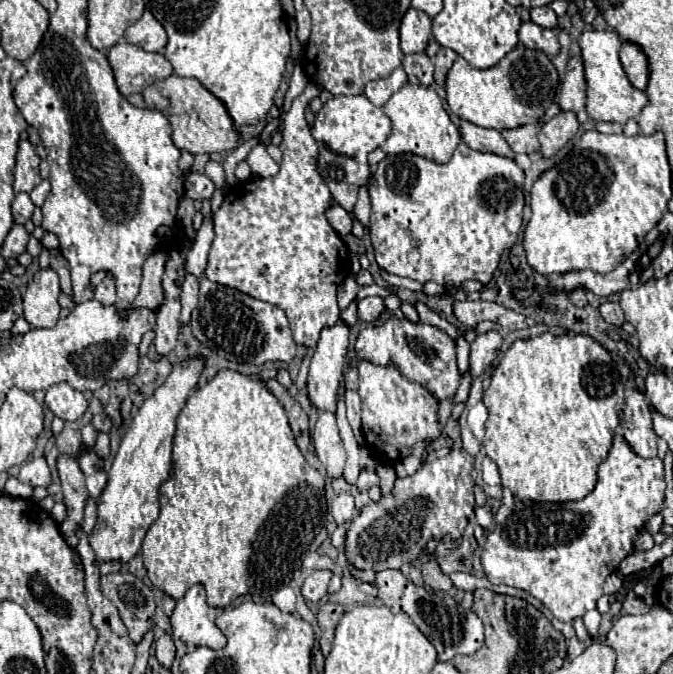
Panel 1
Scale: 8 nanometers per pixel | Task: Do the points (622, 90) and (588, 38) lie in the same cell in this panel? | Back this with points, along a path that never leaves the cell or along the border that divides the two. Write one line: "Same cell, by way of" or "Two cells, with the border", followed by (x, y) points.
Same cell, by way of (604, 62)

